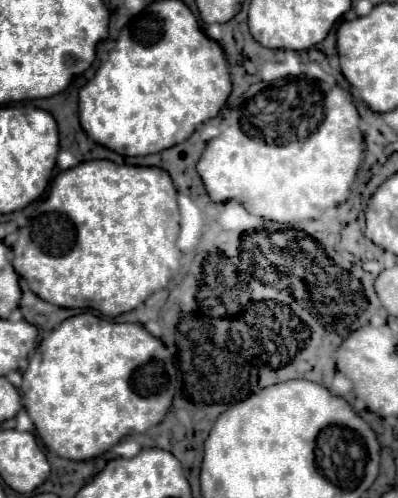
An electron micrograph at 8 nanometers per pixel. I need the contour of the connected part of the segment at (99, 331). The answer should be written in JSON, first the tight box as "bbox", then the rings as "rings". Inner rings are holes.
{"bbox":[21,313,177,461],"rings":[[[93,313],[65,319],[35,349],[23,373],[21,397],[43,445],[59,457],[87,461],[119,443],[129,433],[143,433],[157,425],[171,407],[177,373],[163,343],[139,323],[111,323]]]}

